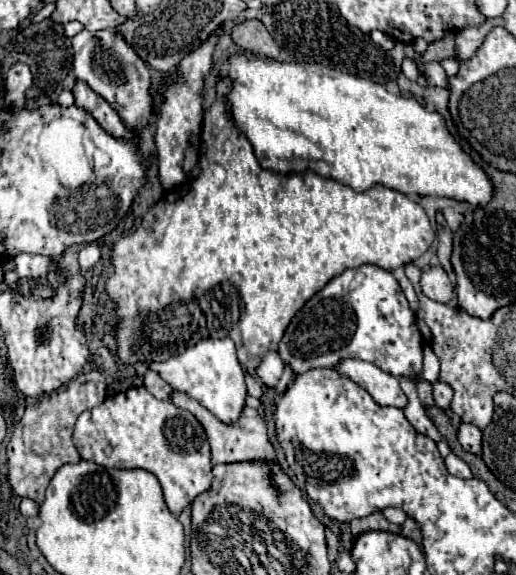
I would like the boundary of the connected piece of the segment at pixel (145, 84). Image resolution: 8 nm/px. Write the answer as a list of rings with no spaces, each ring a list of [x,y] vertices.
[[[82,30],[72,38],[74,48],[74,74],[78,80],[84,80],[96,94],[100,94],[130,126],[138,130],[148,124],[152,116],[152,94],[150,94],[150,72],[148,66],[138,54],[124,42],[116,30]]]

